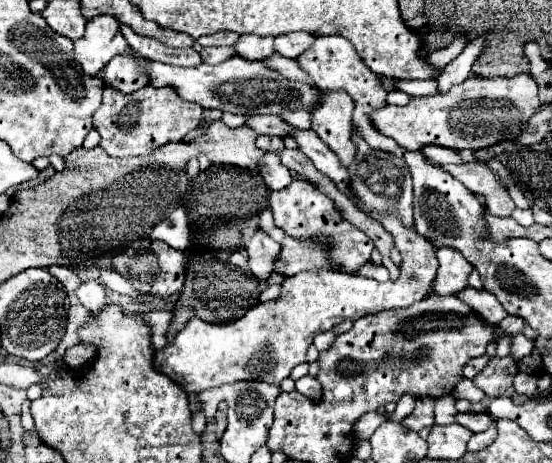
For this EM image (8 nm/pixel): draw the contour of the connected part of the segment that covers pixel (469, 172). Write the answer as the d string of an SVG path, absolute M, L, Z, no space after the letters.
M464 163L464 165L446 165L448 173L454 173L472 193L478 193L486 199L486 211L496 217L510 217L516 209L508 189L498 181L498 177L484 163Z

